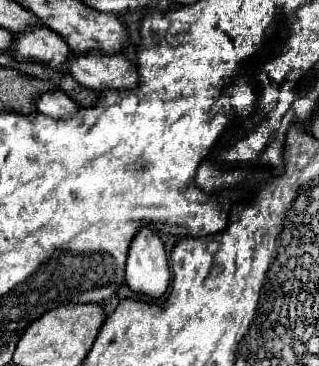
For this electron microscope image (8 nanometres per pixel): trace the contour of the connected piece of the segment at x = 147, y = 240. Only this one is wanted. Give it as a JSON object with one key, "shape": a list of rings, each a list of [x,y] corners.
{"shape":[[[143,226],[131,240],[125,278],[131,290],[159,298],[167,292],[171,282],[169,262],[161,238],[151,226]]]}

